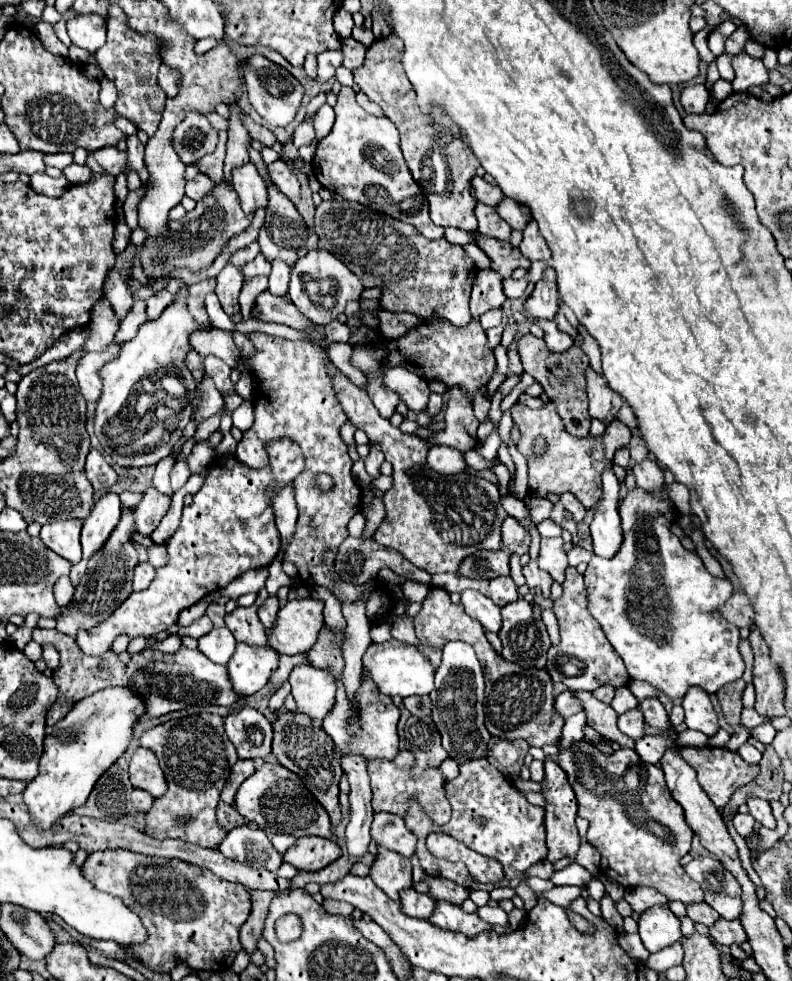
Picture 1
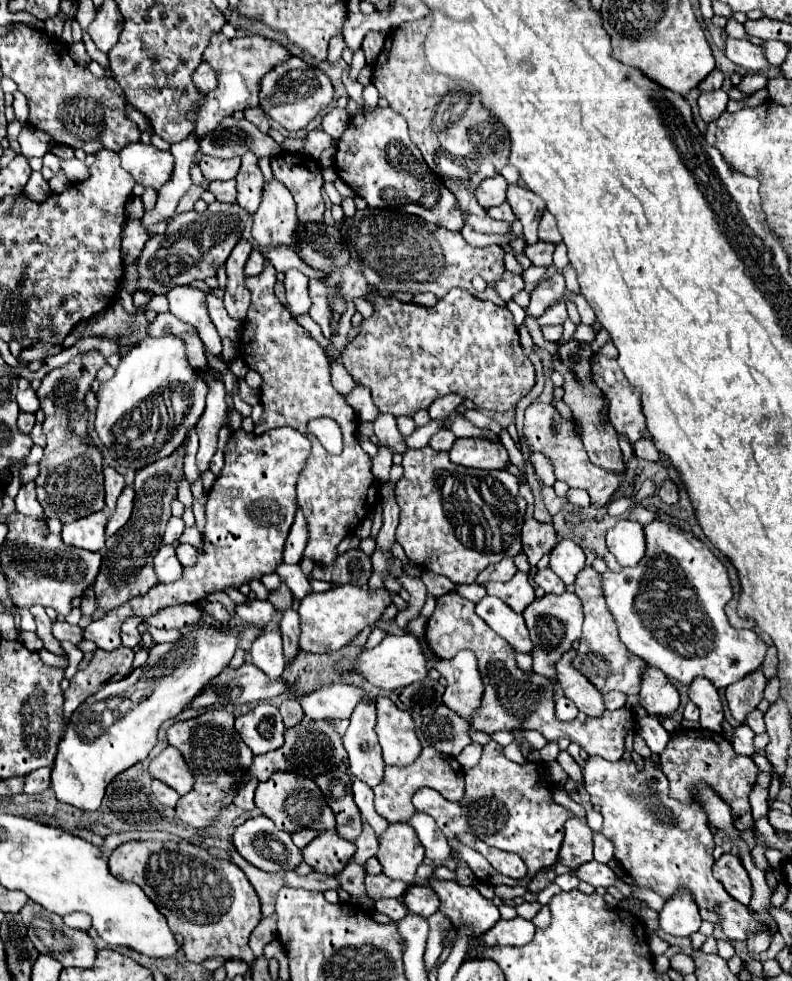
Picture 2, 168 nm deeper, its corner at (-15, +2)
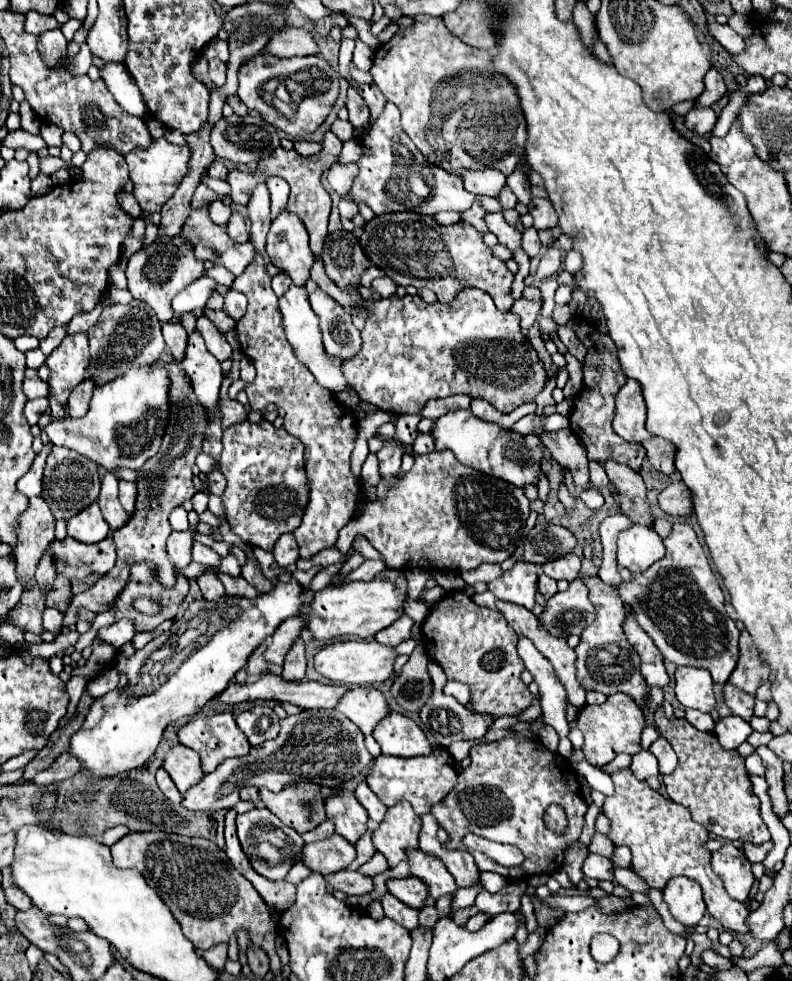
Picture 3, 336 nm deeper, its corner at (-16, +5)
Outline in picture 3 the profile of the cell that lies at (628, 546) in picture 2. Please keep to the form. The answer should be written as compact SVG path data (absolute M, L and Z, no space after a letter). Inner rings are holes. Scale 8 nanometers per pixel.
M632 525L618 537L618 563L632 573L646 571L652 563L660 561L664 553L662 539L650 527Z

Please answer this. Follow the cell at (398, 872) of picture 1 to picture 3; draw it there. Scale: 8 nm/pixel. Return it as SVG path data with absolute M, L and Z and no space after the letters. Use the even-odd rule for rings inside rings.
M400 801L386 811L384 821L372 833L372 841L376 851L388 859L390 867L396 867L406 859L408 847L418 847L420 825L422 821L408 801Z

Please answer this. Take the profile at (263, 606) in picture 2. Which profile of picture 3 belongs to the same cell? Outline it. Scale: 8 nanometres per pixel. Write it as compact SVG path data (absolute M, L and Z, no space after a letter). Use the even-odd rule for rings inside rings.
M222 571L218 573L218 577L222 579L228 595L238 595L238 597L248 597L248 599L254 599L258 595L258 591L244 577L230 577L228 573L222 573Z

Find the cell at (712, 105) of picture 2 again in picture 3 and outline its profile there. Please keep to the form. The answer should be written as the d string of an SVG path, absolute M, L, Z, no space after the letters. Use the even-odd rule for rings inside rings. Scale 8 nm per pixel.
M706 107L706 109L690 109L688 115L684 117L684 125L688 129L692 129L694 133L698 133L698 135L706 135L716 125L716 113L710 107Z

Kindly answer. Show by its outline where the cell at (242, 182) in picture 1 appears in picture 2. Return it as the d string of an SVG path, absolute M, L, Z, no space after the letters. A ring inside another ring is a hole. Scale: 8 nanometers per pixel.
M269 180L263 188L261 206L253 214L253 238L257 244L295 244L297 212L291 192L279 182Z

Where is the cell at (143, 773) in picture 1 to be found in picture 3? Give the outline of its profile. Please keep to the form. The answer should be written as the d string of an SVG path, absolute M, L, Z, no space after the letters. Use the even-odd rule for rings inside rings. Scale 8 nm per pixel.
M184 745L170 749L162 767L168 771L180 793L188 791L188 787L200 783L200 779L204 777L204 771L200 767L200 757Z

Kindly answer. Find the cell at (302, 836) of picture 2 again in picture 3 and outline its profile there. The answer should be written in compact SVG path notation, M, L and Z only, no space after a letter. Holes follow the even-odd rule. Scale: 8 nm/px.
M326 819L324 823L320 823L316 829L312 829L312 831L308 831L308 833L304 833L302 835L302 839L304 839L304 843L310 843L310 841L318 841L318 839L326 839L326 837L330 837L334 833L334 823L330 821L330 819Z

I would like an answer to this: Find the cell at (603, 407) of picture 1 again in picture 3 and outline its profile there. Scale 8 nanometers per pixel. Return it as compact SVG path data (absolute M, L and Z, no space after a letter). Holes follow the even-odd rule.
M628 379L624 389L616 395L616 417L614 431L626 441L646 441L652 433L644 427L646 423L646 405L642 399L640 383Z

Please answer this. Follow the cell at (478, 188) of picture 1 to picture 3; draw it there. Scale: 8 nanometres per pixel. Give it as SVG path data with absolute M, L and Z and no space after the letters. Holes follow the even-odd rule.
M464 169L462 179L464 179L464 189L478 197L480 195L498 197L500 189L506 185L506 177L496 169L482 169L482 171Z

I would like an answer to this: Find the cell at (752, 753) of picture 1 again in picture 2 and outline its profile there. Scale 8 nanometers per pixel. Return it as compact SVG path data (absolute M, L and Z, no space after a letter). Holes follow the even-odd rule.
M743 724L743 726L737 726L737 728L735 728L735 734L733 734L731 744L733 744L733 748L735 748L737 754L753 756L753 754L759 752L759 750L755 748L755 744L753 744L753 738L755 738L755 732L753 732L749 726Z

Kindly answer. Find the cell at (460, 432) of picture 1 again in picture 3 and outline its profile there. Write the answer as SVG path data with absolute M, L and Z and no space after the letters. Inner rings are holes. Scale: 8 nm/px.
M424 433L424 435L418 435L414 445L412 445L412 453L414 455L424 455L424 453L432 453L434 451L434 443L432 443L432 435L430 433Z

